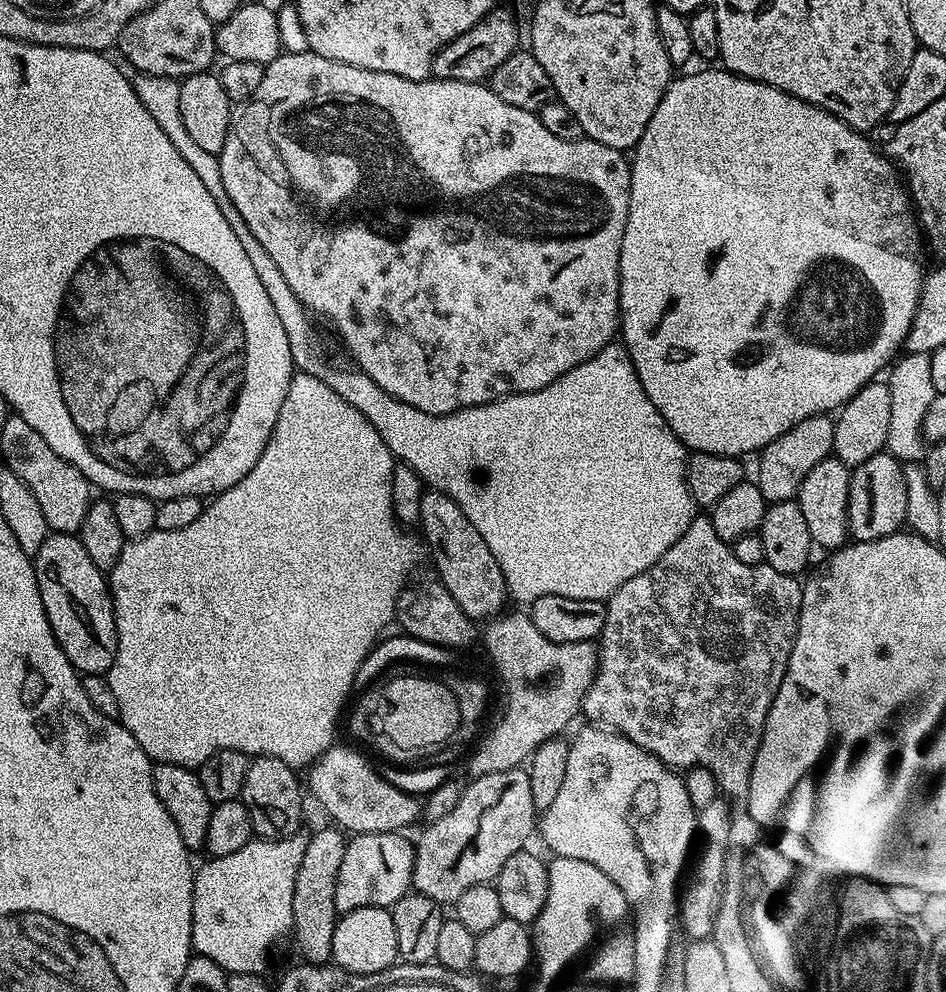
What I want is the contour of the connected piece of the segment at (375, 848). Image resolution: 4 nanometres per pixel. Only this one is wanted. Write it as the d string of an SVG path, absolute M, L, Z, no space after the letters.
M379 832L378 834L356 834L345 843L342 870L338 870L338 886L334 890L334 906L337 913L358 910L366 906L391 909L412 888L412 871L416 861L413 841L407 840L404 832Z

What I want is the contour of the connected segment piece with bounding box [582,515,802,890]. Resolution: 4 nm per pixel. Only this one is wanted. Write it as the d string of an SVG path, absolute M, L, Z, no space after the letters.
M697 515L682 534L682 538L678 538L678 542L674 542L674 546L670 546L670 550L666 550L666 554L662 554L662 558L658 558L658 562L654 566L650 566L642 574L630 578L630 582L623 584L617 592L608 597L606 622L598 637L600 664L596 668L594 682L586 690L582 709L583 719L588 719L585 721L596 726L607 725L611 731L618 732L630 742L642 746L642 750L654 754L673 770L705 767L716 779L717 789L730 801L731 828L730 838L727 839L725 860L732 860L732 840L736 840L736 844L740 844L740 856L736 856L736 860L740 860L740 864L742 861L747 861L757 879L759 881L761 879L776 890L782 890L794 882L798 876L798 869L792 862L787 861L782 854L780 854L780 860L784 860L784 864L788 864L788 872L780 872L780 860L772 860L772 864L764 864L764 856L760 856L760 848L765 848L768 840L765 829L754 818L751 818L748 812L748 783L750 782L756 751L762 738L766 714L770 710L773 698L777 696L778 686L781 685L786 666L789 664L789 655L792 652L793 638L796 636L801 602L802 584L797 577L782 574L766 563L747 565L738 562L729 541L720 540L718 534L714 534L711 519L707 515Z

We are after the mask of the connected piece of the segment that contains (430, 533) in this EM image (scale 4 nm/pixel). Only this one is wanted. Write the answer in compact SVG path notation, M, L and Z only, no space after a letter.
M425 491L421 498L418 528L424 531L424 540L428 543L429 550L432 551L432 560L436 563L437 573L435 572L435 575L440 583L446 586L446 590L450 590L450 598L454 598L454 602L458 602L464 615L473 622L479 622L479 620L484 622L495 617L505 607L505 605L503 606L504 600L509 599L508 587L494 554L490 554L490 546L486 546L486 542L482 542L482 534L478 534L478 530L474 530L470 518L466 518L466 514L462 514L458 504L451 500L445 492Z

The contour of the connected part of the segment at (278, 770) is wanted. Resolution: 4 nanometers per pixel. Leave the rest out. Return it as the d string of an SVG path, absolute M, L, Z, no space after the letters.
M258 756L249 763L246 770L246 782L238 797L250 814L253 833L265 840L281 840L301 831L300 815L304 812L304 800L300 797L302 780L297 769L282 762L276 756Z

